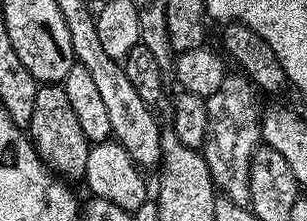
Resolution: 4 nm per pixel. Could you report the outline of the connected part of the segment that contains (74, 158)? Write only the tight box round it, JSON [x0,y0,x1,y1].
[28,85,92,181]

